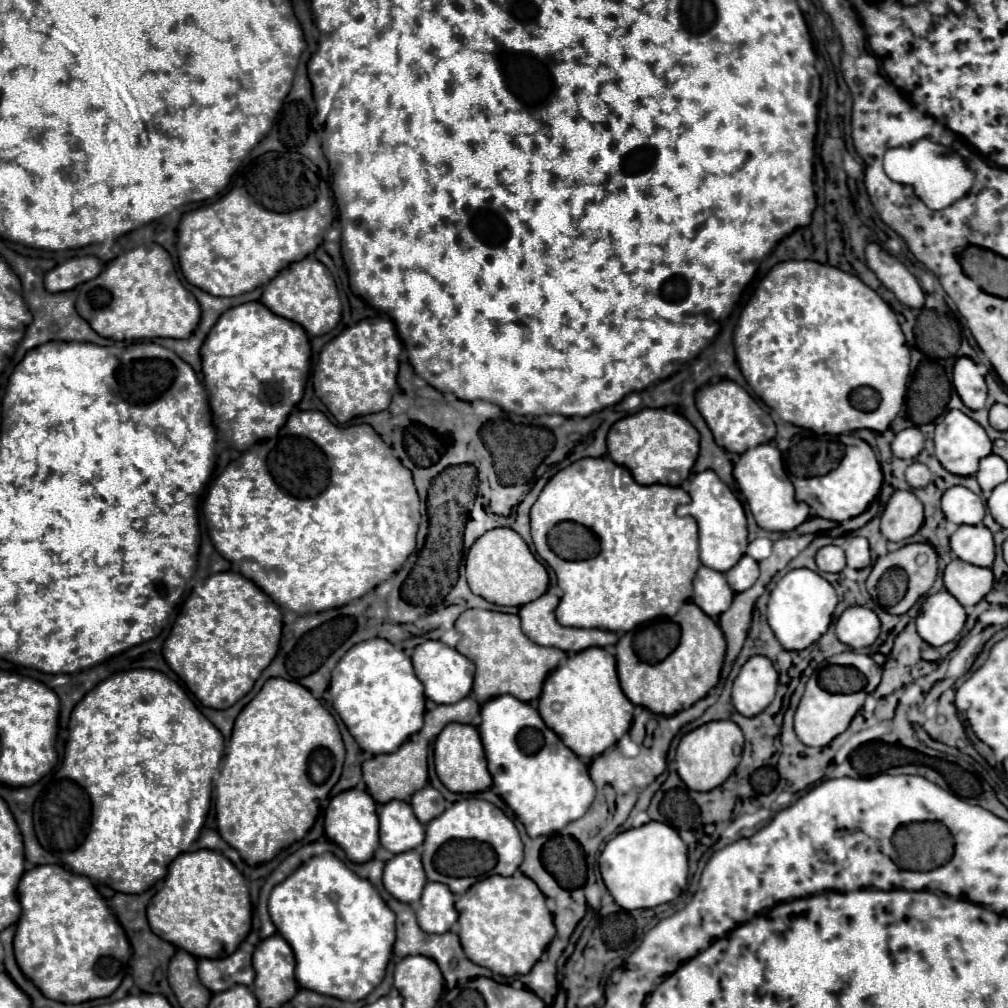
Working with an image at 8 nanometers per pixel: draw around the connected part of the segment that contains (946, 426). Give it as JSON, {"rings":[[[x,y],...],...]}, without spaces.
{"rings":[[[950,410],[946,416],[938,418],[936,430],[934,430],[934,454],[938,462],[952,474],[958,476],[974,476],[978,472],[978,462],[992,452],[992,442],[984,428],[968,418],[960,410]]]}

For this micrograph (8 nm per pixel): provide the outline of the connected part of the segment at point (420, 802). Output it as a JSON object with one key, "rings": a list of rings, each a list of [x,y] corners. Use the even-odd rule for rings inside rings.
{"rings":[[[426,786],[412,796],[410,806],[414,808],[414,814],[418,816],[418,820],[422,824],[428,824],[430,820],[438,818],[444,812],[446,802],[438,790],[434,790],[432,786]]]}

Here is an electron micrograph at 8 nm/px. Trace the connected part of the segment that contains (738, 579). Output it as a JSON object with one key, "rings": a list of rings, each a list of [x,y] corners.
{"rings":[[[742,556],[740,562],[726,572],[726,580],[734,592],[744,592],[758,580],[758,562],[750,556]]]}

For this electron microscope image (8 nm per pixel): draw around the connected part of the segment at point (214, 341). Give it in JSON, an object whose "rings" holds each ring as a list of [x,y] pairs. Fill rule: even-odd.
{"rings":[[[246,302],[218,318],[200,354],[204,386],[220,438],[244,452],[256,442],[275,437],[301,401],[308,380],[311,345],[304,328],[276,316],[260,302]]]}

